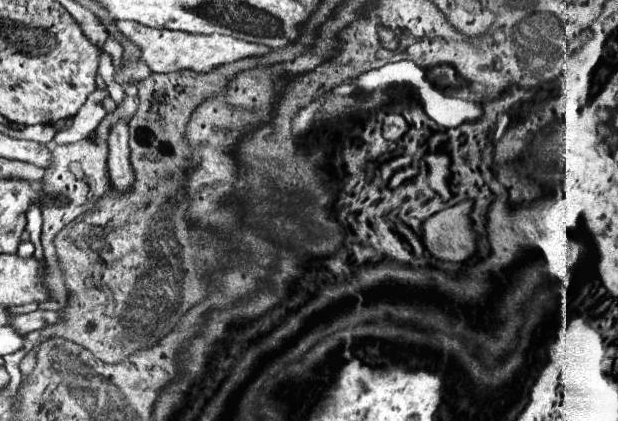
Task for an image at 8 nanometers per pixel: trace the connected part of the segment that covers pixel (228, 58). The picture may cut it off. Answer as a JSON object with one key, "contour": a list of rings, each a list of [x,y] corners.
{"contour":[[[116,22],[118,30],[130,38],[142,50],[142,60],[150,66],[152,72],[178,72],[178,70],[194,70],[200,74],[214,72],[218,66],[250,58],[250,56],[264,56],[272,50],[262,44],[250,44],[232,36],[220,34],[186,34],[186,32],[170,32],[170,30],[154,30],[142,26],[138,22]]]}

